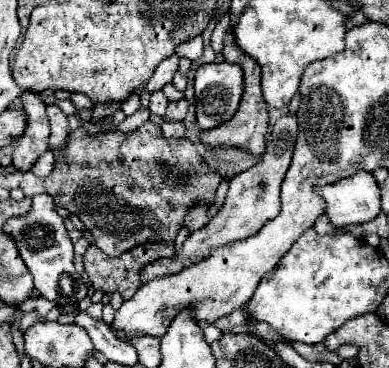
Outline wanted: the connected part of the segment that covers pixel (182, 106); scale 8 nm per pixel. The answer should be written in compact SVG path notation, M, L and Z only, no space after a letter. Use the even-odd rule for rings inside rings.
M186 99L176 101L176 103L170 103L168 109L166 109L166 113L164 113L164 117L159 117L159 125L162 124L163 121L184 121L186 111L188 111L188 103L186 103Z

